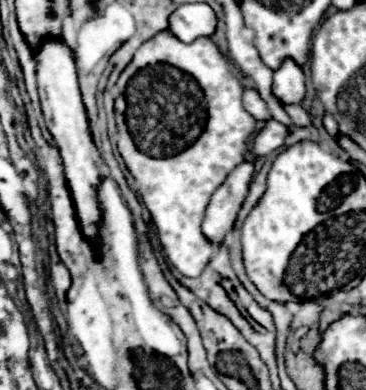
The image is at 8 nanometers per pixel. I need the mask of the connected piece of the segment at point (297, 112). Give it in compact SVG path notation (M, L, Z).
M289 104L289 106L283 106L285 112L291 116L293 124L295 126L309 126L311 120L309 120L309 114L299 106L299 104Z

